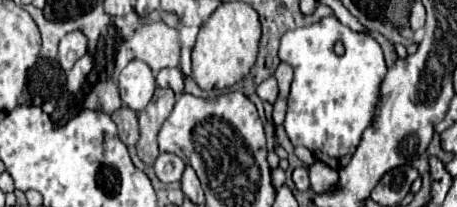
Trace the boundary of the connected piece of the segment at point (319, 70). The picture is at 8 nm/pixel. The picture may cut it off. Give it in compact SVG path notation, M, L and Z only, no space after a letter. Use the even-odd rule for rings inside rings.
M325 17L309 27L287 31L281 39L279 59L289 63L295 71L291 93L289 93L287 117L285 117L285 131L291 143L311 149L313 155L321 159L325 165L329 165L331 169L343 169L349 163L351 155L355 153L355 147L359 145L363 131L369 127L379 101L379 85L387 73L379 43L369 33L351 31L337 17ZM337 41L345 45L343 57L337 57L333 51L333 45Z

